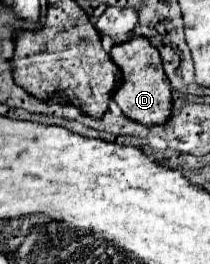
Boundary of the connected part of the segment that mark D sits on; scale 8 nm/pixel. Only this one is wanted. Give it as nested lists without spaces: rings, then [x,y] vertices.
[[[135,35],[135,41],[127,41],[127,45],[115,45],[111,51],[111,59],[121,69],[123,75],[123,83],[115,91],[113,99],[119,105],[119,109],[125,113],[125,117],[141,125],[167,123],[171,117],[173,95],[171,95],[171,85],[167,81],[167,75],[163,73],[161,67],[159,51],[145,37]]]

